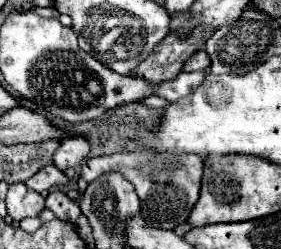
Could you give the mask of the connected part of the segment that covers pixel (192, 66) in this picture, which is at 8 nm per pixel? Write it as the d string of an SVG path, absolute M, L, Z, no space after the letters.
M200 49L196 55L192 55L184 63L184 71L200 71L200 69L208 69L208 67L210 67L210 59L208 59L208 53L204 49Z

